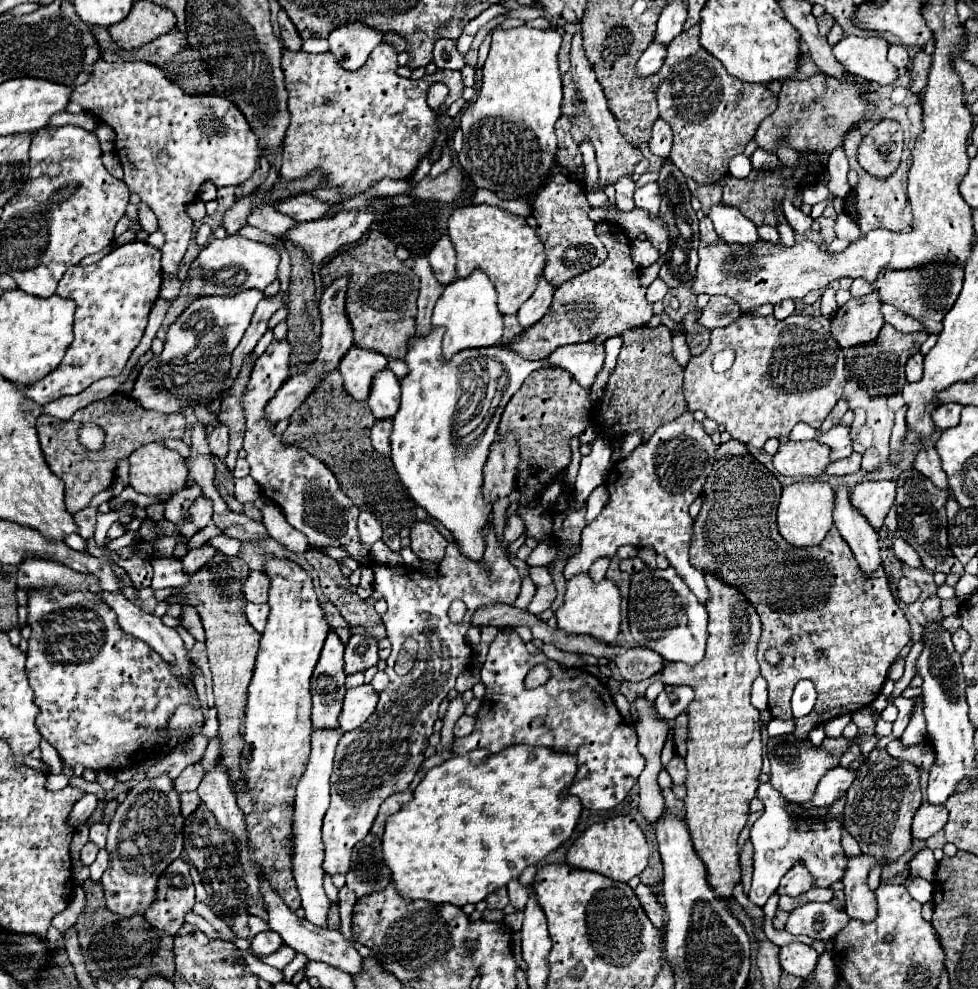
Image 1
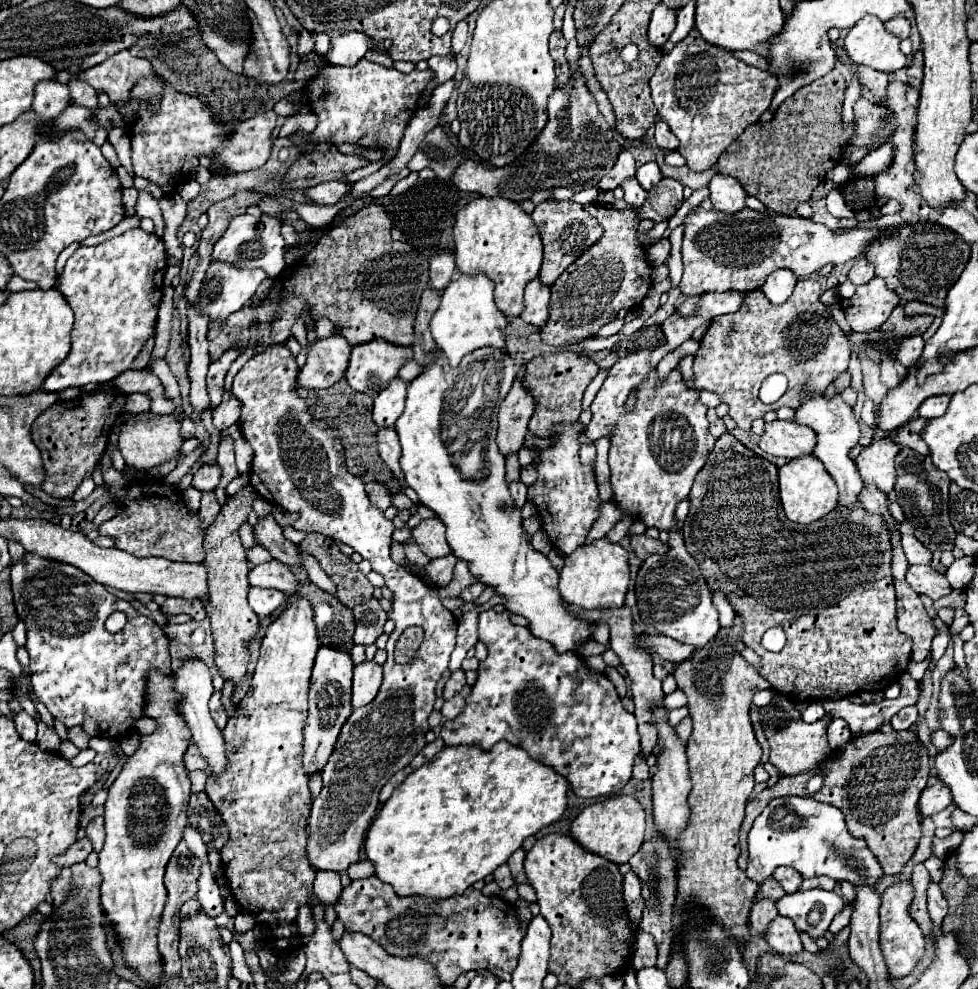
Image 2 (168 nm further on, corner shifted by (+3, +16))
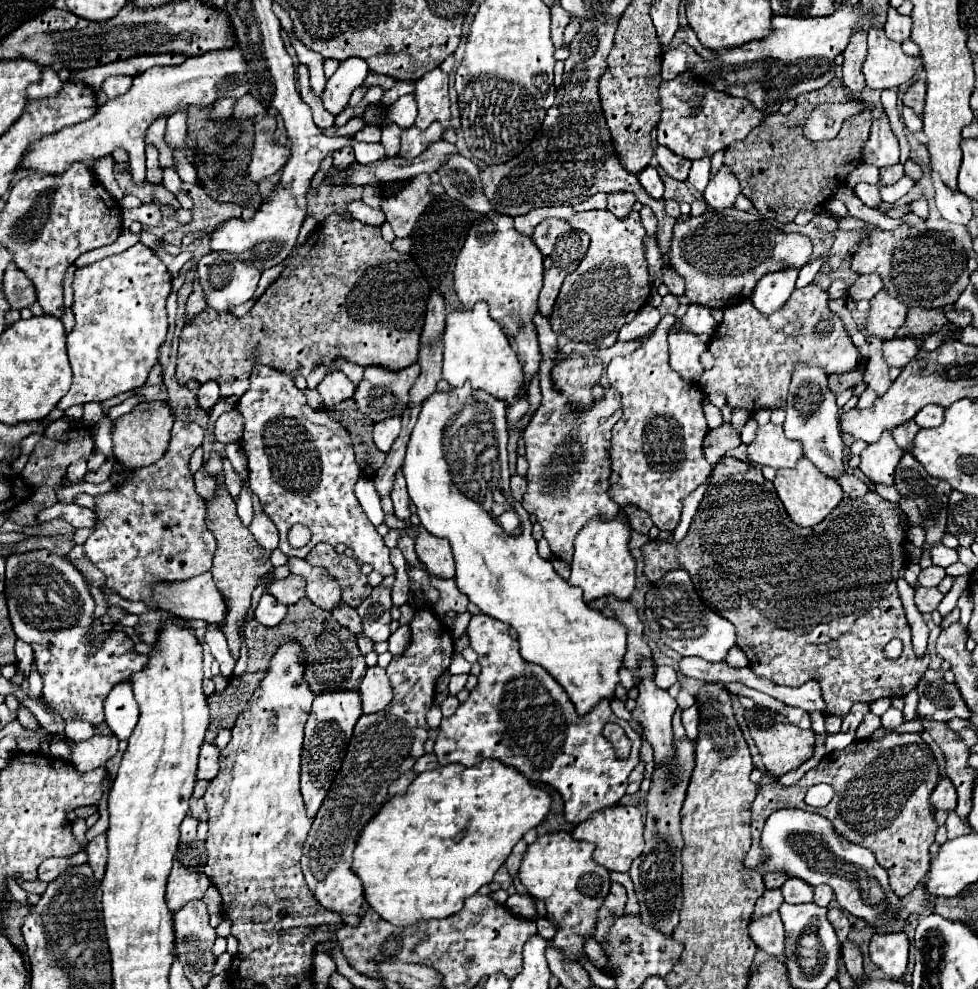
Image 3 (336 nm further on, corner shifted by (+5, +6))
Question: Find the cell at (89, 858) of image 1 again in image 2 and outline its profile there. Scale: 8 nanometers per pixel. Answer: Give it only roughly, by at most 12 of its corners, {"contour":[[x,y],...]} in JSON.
{"contour":[[88,838],[74,842],[66,854],[54,858],[60,866],[86,860],[92,852]]}

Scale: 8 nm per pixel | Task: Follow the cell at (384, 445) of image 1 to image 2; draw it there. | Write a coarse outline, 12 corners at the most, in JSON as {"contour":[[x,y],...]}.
{"contour":[[378,428],[378,452],[394,476],[402,480],[398,464],[400,444],[394,428]]}

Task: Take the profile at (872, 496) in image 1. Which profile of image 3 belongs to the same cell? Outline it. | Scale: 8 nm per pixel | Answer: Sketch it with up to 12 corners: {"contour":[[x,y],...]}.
{"contour":[[890,430],[860,454],[860,470],[892,486],[904,450]]}

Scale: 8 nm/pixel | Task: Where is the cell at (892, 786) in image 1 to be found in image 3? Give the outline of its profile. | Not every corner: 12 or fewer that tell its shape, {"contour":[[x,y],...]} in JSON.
{"contour":[[886,732],[826,754],[796,784],[752,804],[746,868],[762,826],[808,810],[874,852],[908,896],[930,868],[938,764],[920,734]]}

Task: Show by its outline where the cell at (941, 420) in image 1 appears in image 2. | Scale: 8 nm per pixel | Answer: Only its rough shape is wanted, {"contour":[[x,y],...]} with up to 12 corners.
{"contour":[[932,396],[918,408],[926,420],[948,410],[950,396]]}

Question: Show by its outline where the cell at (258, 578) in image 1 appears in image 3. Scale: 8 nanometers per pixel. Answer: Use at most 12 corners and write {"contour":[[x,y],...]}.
{"contour":[[290,574],[274,580],[268,592],[282,604],[306,596],[306,580]]}

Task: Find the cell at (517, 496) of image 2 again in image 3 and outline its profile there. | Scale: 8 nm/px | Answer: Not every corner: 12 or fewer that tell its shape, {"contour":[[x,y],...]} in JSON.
{"contour":[[512,474],[510,490],[514,500],[522,500],[526,492],[526,478]]}

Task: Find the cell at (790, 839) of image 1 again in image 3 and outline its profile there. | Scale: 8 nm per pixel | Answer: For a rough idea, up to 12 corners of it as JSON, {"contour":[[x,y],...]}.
{"contour":[[796,808],[764,824],[768,858],[886,928],[900,896],[870,850]]}

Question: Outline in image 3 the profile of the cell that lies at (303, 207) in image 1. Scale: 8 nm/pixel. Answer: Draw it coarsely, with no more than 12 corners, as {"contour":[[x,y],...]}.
{"contour":[[362,200],[348,204],[348,214],[362,224],[382,226],[386,216]]}

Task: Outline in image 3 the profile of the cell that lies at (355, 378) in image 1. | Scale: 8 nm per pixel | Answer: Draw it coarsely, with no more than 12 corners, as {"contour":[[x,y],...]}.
{"contour":[[418,362],[368,366],[354,394],[372,422],[402,416]]}

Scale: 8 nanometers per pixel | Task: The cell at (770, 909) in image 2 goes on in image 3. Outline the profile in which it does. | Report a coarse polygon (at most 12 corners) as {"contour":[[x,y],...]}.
{"contour":[[780,888],[766,890],[754,916],[770,914],[784,902]]}

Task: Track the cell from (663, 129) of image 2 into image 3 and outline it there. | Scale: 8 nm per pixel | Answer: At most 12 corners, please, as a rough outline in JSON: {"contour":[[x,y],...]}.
{"contour":[[664,146],[656,148],[656,160],[674,180],[688,178],[692,162]]}

